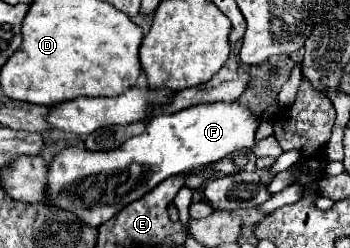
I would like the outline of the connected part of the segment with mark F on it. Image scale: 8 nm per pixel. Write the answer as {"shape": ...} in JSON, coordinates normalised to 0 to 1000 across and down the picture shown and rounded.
{"shape":[[[683,407],[574,415],[540,440],[489,456],[489,464],[443,464],[431,488],[420,488],[420,512],[403,544],[363,560],[346,593],[323,609],[249,609],[249,601],[220,601],[220,593],[180,601],[140,665],[140,802],[157,835],[209,851],[249,907],[283,915],[311,875],[340,859],[357,827],[409,794],[477,714],[506,706],[563,665],[614,657],[626,641],[654,633],[677,601],[717,601],[729,585],[734,512],[740,512],[740,472],[729,472],[723,448]]]}

